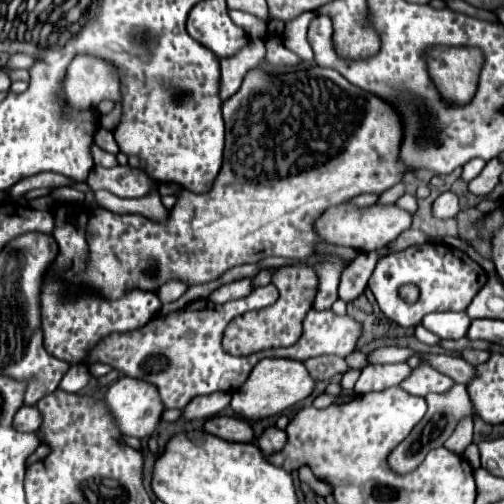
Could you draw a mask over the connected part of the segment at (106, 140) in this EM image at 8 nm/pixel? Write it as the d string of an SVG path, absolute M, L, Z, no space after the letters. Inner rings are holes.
M97 129L95 145L99 145L103 151L109 151L109 153L115 153L115 155L119 153L119 147L117 147L117 143L113 139L113 133L107 131L107 129Z

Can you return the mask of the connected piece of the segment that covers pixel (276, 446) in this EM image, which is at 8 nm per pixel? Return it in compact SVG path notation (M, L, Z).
M269 427L261 437L259 437L259 449L265 455L273 455L277 451L281 451L287 443L287 433L277 429L277 427Z

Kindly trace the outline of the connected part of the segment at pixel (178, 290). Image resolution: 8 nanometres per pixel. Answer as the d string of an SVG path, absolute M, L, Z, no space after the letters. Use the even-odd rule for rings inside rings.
M169 279L169 281L165 281L159 287L159 295L161 295L163 303L171 303L171 301L177 301L187 289L189 289L189 285L185 281L181 281L181 279Z

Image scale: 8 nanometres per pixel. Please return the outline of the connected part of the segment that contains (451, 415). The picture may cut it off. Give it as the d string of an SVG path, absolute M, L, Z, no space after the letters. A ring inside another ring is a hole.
M457 383L457 387L453 387L453 391L449 391L445 395L439 395L439 393L425 395L425 401L429 405L429 411L415 425L415 429L411 431L411 435L405 437L397 445L397 449L389 455L389 465L397 473L409 473L409 471L413 471L425 459L425 455L431 451L431 447L441 447L441 439L447 439L453 433L453 427L457 425L457 419L461 415L473 413L473 405L471 405L471 399L467 395L467 389L465 389L465 385L459 385L459 383Z

